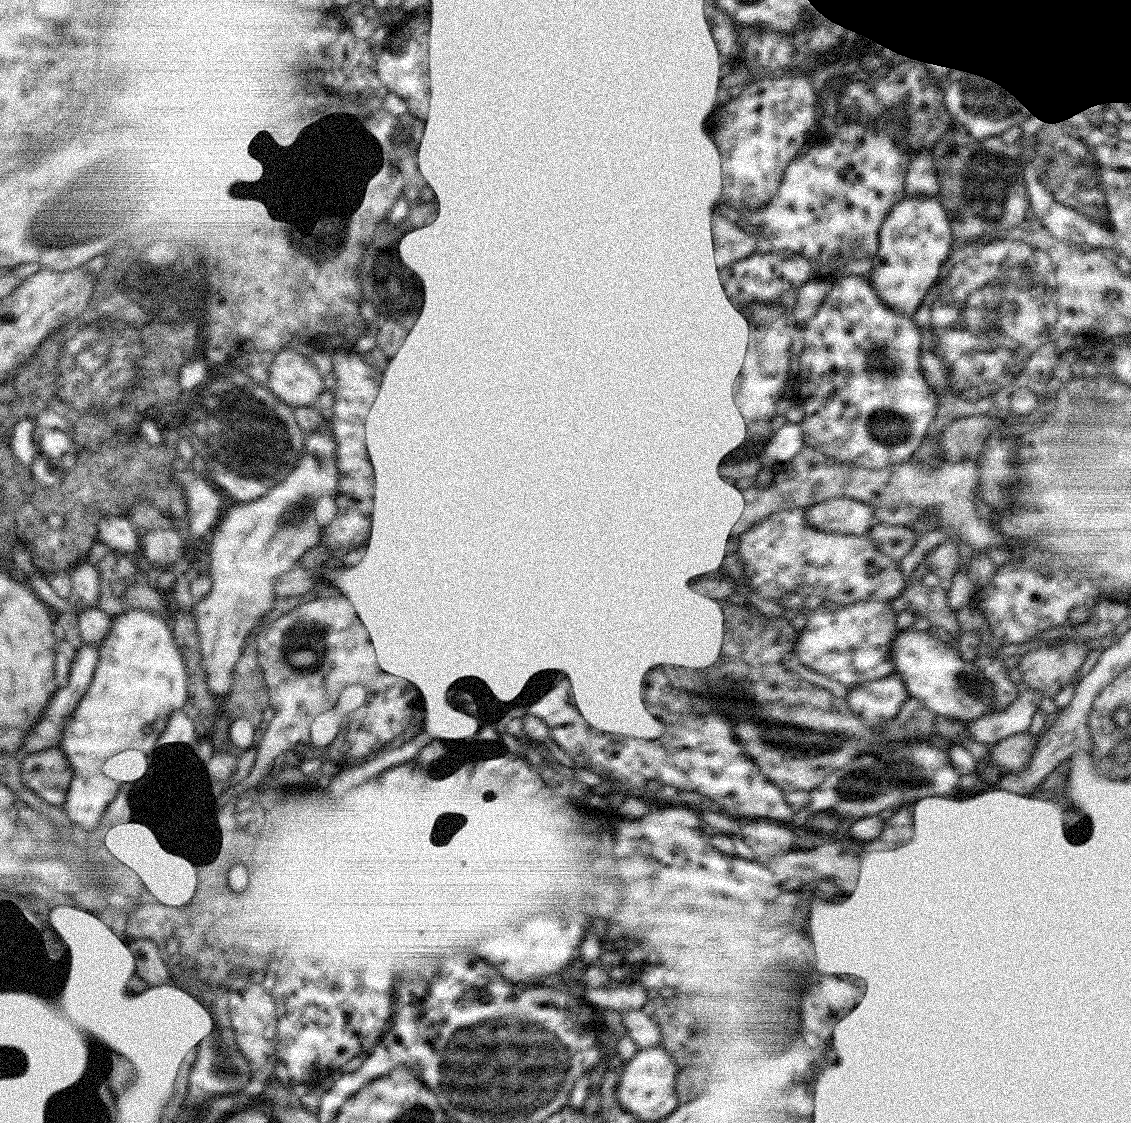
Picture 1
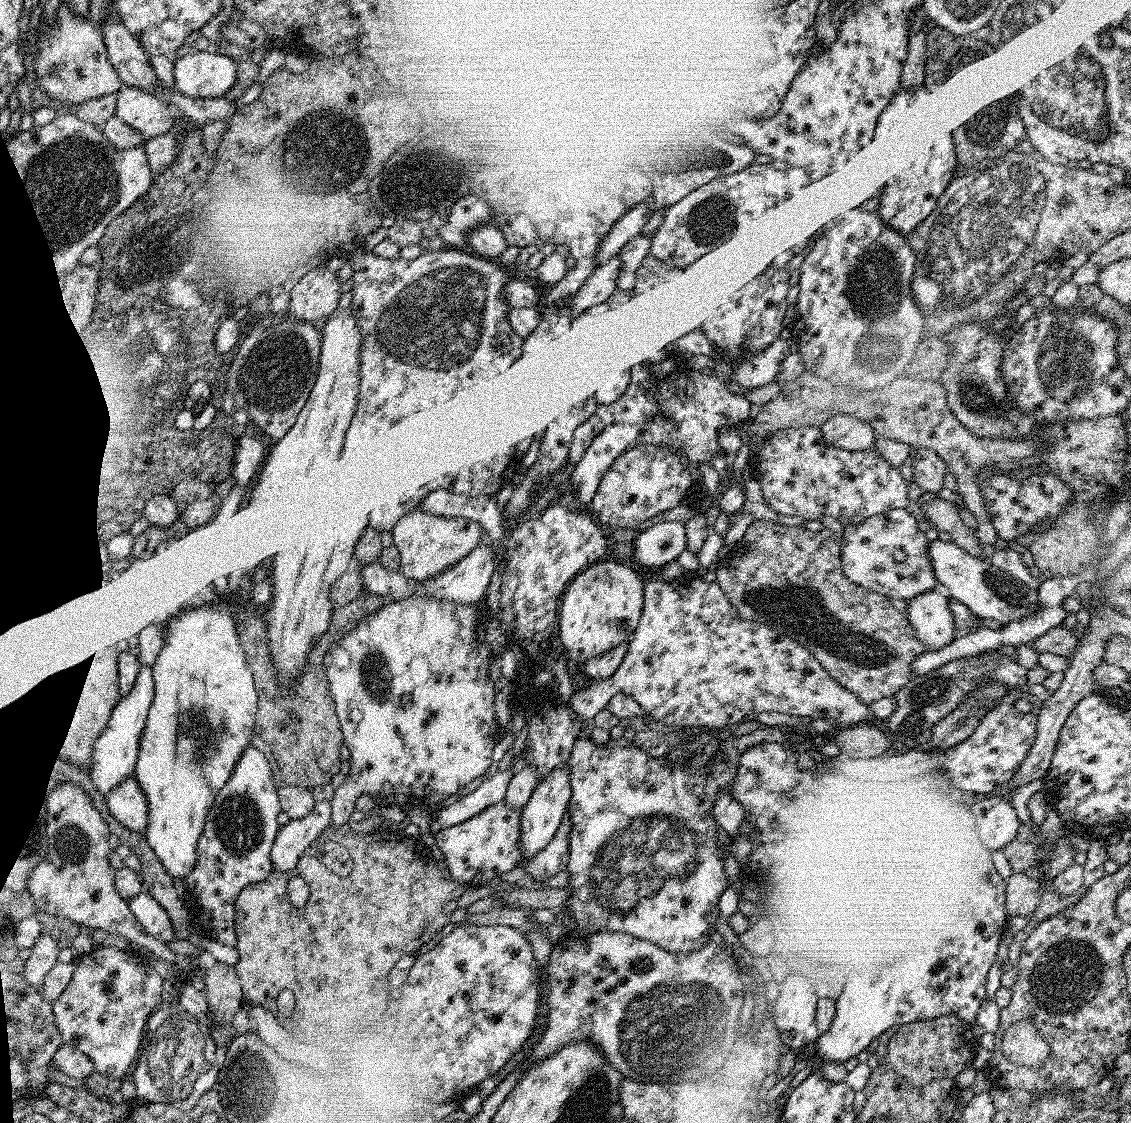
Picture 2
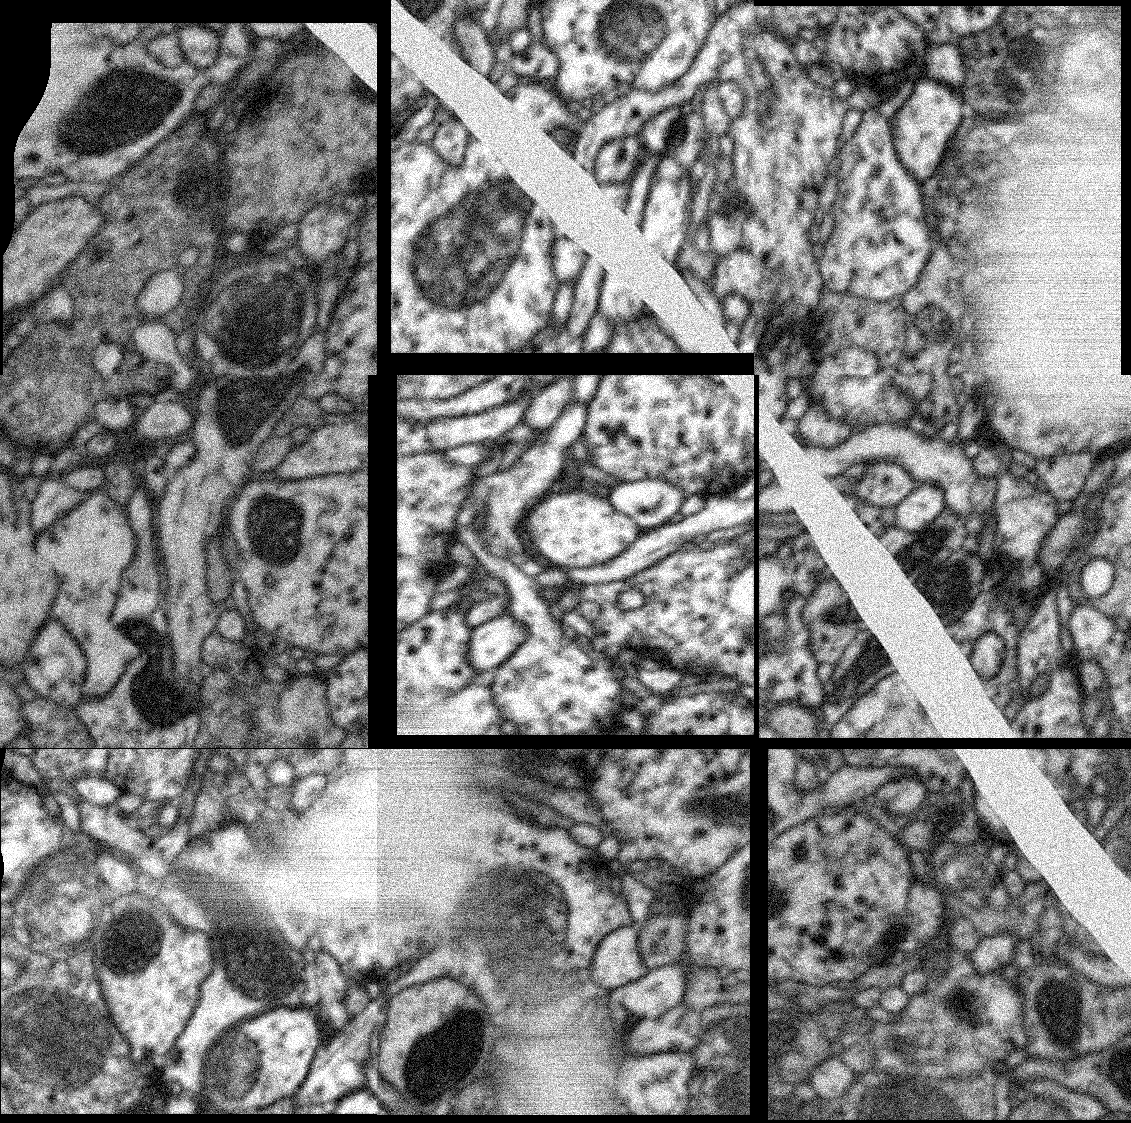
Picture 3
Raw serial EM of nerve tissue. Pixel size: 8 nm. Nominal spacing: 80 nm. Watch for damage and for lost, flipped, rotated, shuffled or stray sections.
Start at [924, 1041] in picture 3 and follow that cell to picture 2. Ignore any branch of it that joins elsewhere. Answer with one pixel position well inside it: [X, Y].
[1071, 964]

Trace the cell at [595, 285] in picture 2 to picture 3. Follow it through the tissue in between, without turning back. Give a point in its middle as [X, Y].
[586, 293]

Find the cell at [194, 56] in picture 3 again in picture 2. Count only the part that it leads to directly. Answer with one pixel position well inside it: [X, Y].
[146, 113]

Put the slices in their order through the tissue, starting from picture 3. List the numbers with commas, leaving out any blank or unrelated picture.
3, 1, 2

